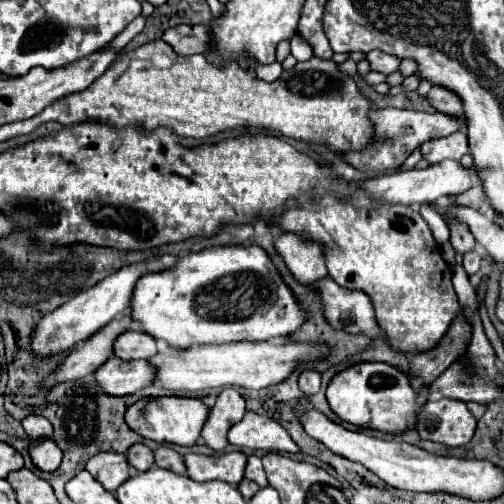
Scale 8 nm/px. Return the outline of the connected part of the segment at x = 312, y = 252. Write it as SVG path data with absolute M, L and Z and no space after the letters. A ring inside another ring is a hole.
M284 233L274 241L274 249L300 283L314 283L328 275L324 249L312 241L302 241L294 233Z

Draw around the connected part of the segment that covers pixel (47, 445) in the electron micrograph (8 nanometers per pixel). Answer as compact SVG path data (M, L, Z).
M40 437L30 443L30 459L40 471L54 471L62 461L60 447L50 437Z

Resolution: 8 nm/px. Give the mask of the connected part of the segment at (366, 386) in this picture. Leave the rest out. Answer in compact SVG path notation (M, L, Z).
M374 361L356 363L336 373L326 389L326 399L330 409L340 419L358 427L370 427L392 435L404 433L408 425L406 419L420 411L420 405L416 403L416 391L410 385L408 375L388 363Z

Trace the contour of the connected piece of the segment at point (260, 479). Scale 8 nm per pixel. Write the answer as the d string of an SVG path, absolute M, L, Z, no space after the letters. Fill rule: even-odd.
M250 455L250 457L248 457L244 477L250 479L250 481L254 481L254 483L258 483L260 487L266 487L266 485L268 485L266 475L264 475L264 469L262 469L262 461L260 461L260 457L256 457L256 455Z

